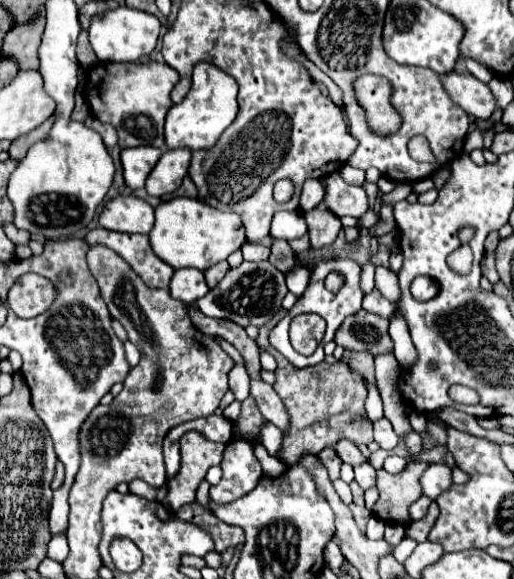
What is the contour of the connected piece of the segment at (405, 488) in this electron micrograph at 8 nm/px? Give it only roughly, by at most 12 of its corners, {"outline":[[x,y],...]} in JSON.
{"outline":[[427,463],[391,475],[377,471],[373,513],[407,527]]}

